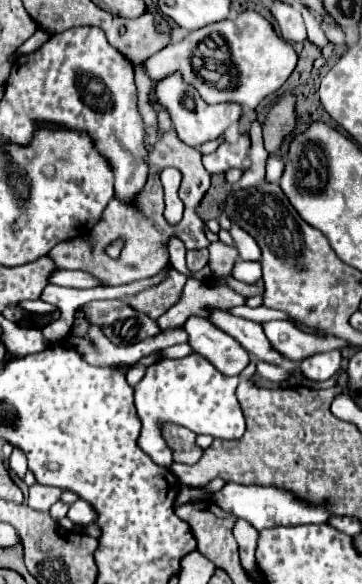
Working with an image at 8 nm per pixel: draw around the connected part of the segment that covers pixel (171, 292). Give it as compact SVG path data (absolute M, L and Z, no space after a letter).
M166 265L166 279L164 283L158 283L146 291L140 291L136 295L124 297L126 303L132 309L138 309L146 313L150 319L158 319L162 313L166 313L170 307L174 307L182 295L182 287L188 281L186 275L178 273L172 265Z

